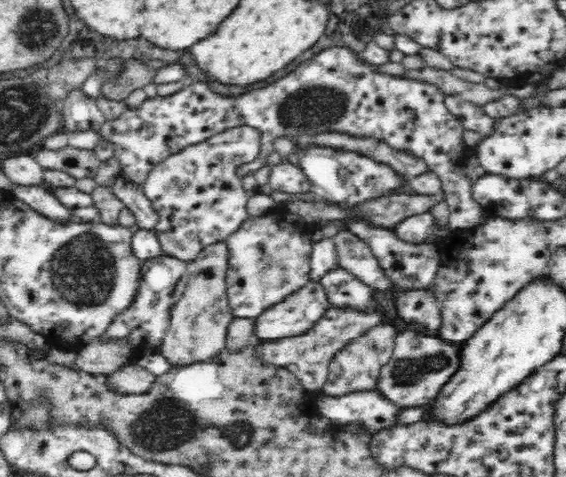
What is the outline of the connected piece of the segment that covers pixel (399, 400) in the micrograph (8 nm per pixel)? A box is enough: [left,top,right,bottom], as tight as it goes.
[380,329,459,408]

